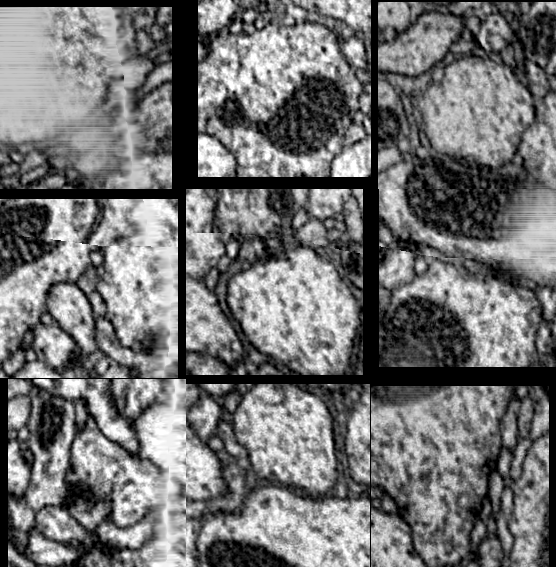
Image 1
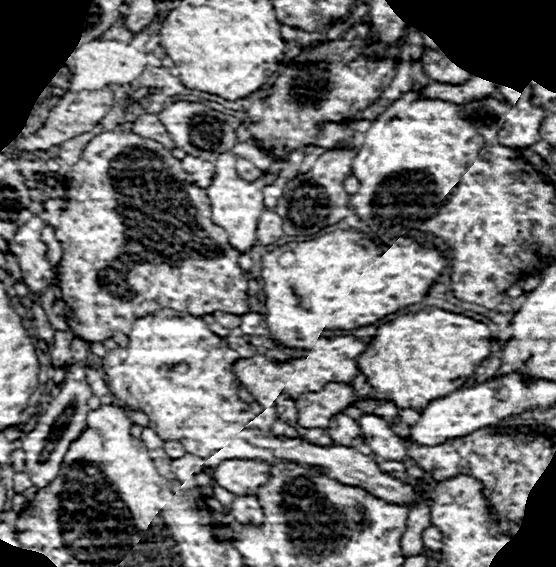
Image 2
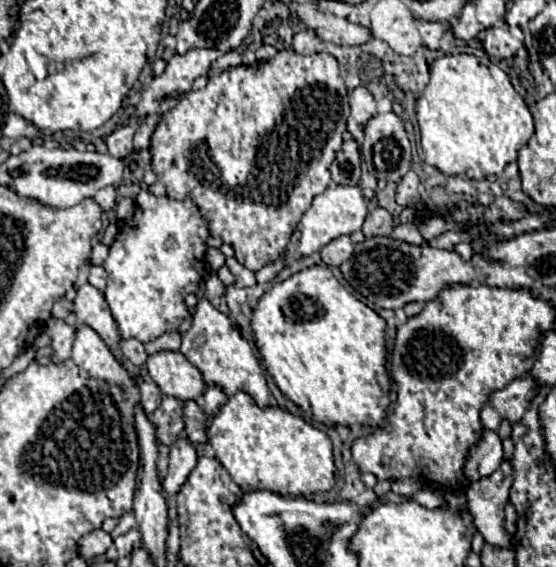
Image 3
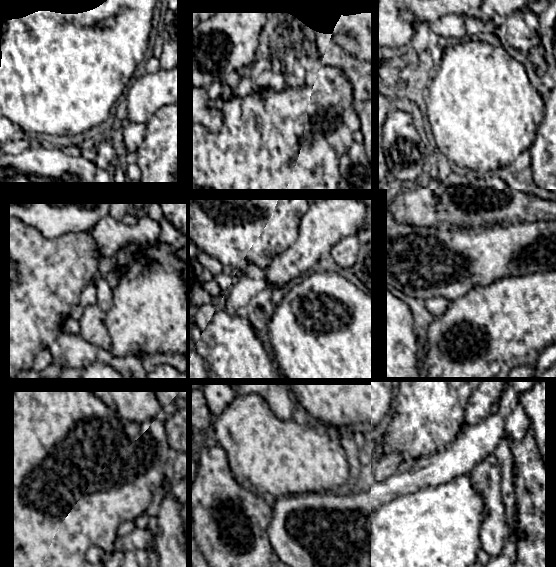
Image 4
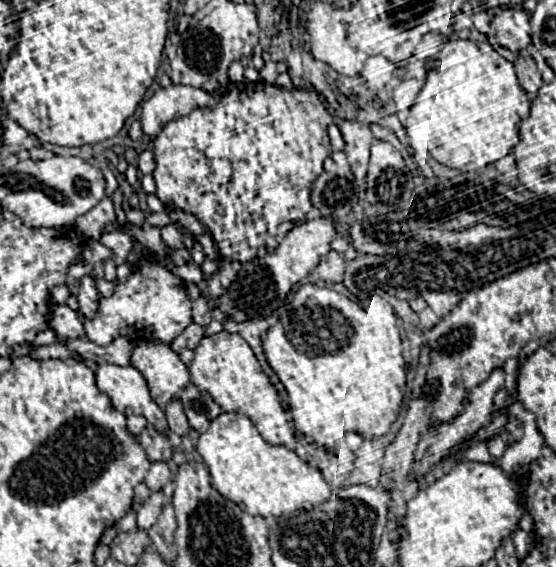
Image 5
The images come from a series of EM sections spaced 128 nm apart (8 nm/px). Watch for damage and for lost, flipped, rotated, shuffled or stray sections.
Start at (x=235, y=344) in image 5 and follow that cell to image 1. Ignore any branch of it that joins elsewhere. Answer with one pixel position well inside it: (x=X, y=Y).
(x=194, y=324)

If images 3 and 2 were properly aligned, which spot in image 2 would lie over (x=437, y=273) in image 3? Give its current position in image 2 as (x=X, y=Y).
(x=339, y=151)

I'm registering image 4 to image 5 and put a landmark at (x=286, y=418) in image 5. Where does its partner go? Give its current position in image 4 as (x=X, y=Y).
(x=300, y=402)

